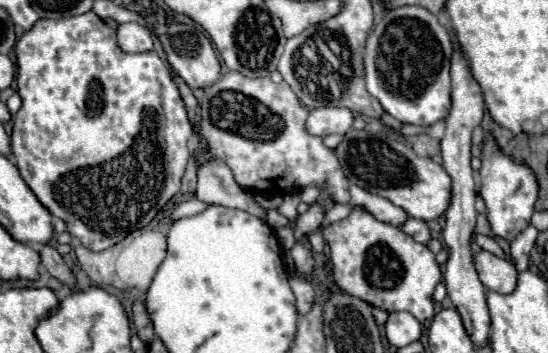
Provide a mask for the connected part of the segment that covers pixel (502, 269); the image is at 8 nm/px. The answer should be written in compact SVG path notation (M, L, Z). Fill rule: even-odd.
M479 250L473 256L473 264L475 264L479 280L485 288L499 292L499 294L509 294L515 288L517 272L515 272L515 266L511 260L505 260L491 252Z

